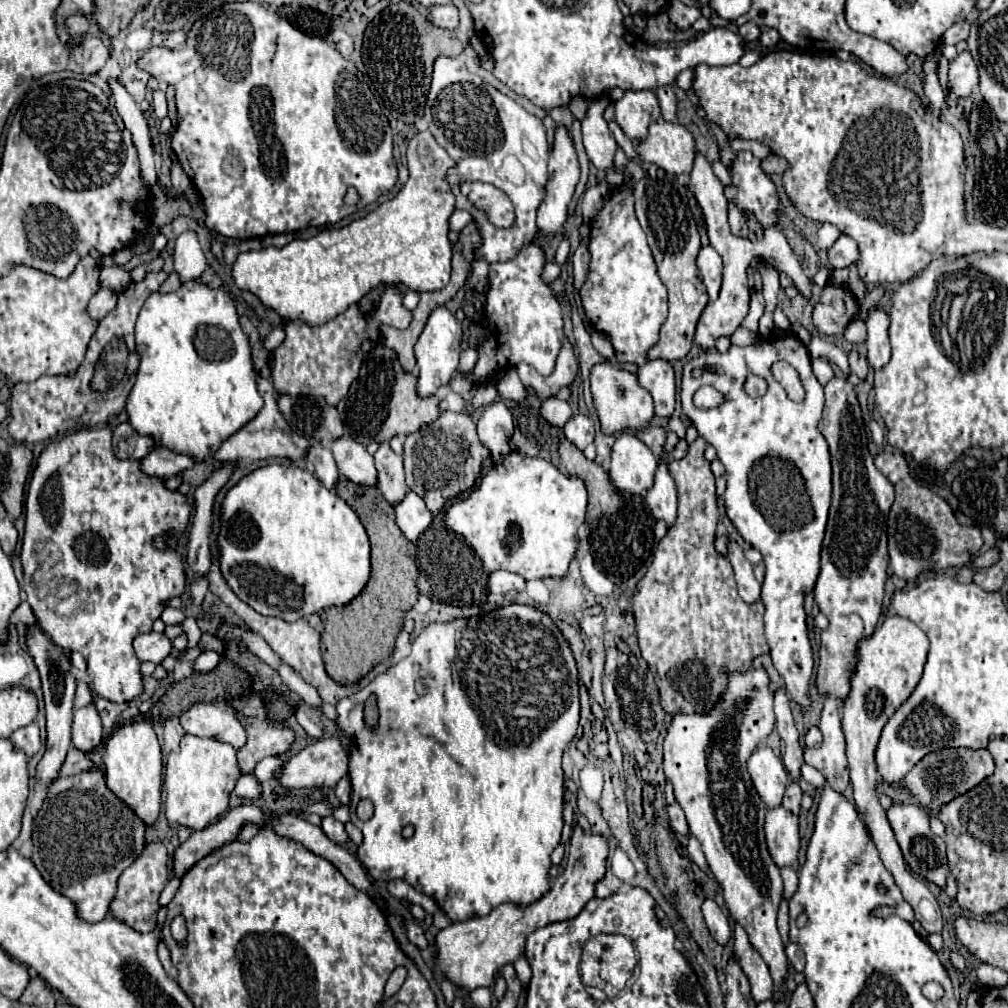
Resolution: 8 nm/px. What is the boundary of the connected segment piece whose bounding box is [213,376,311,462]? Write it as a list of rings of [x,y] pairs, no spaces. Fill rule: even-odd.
[[[257,376],[257,390],[265,400],[265,406],[261,408],[261,412],[249,422],[245,424],[237,434],[233,434],[229,440],[225,440],[221,444],[221,448],[217,450],[215,460],[267,460],[267,458],[289,458],[289,460],[301,460],[307,458],[307,446],[311,446],[311,442],[299,434],[295,434],[289,424],[283,420],[279,408],[277,408],[277,398],[275,398],[275,390],[269,378]]]

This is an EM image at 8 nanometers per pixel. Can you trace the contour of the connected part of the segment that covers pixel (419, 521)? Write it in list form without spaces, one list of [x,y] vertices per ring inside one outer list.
[[[407,492],[405,500],[395,506],[395,514],[397,514],[397,524],[401,532],[413,544],[433,522],[433,514],[425,508],[423,498],[419,498],[415,492]]]

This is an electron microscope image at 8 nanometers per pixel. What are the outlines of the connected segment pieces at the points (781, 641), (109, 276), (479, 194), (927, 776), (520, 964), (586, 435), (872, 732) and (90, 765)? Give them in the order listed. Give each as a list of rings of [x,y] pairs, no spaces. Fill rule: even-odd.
[[[783,336],[773,340],[763,340],[757,346],[731,346],[725,354],[707,350],[699,358],[693,358],[683,368],[683,380],[681,380],[681,406],[687,418],[695,424],[699,430],[699,436],[703,436],[709,444],[717,448],[719,460],[725,464],[725,480],[727,490],[723,494],[727,516],[737,526],[739,534],[749,542],[753,548],[757,548],[763,554],[765,562],[765,582],[763,582],[763,604],[765,604],[765,634],[767,642],[771,646],[771,658],[775,668],[779,670],[781,678],[785,680],[787,694],[799,702],[803,708],[811,702],[809,700],[809,680],[813,674],[813,652],[807,636],[807,624],[805,624],[805,610],[803,610],[803,596],[805,590],[811,590],[815,586],[817,574],[819,574],[819,552],[821,552],[821,540],[827,524],[827,512],[831,504],[831,456],[829,446],[823,434],[817,428],[817,422],[823,412],[823,386],[817,382],[817,378],[811,372],[811,360],[807,354],[807,348],[795,338],[795,336]],[[777,360],[789,362],[801,376],[805,398],[803,402],[791,402],[779,382],[775,382],[771,374],[771,364]],[[695,368],[709,368],[711,372],[705,372],[703,376],[695,378]],[[747,374],[757,374],[767,380],[767,394],[761,398],[751,398],[743,392],[743,382]],[[711,384],[719,392],[727,396],[727,402],[711,408],[711,410],[697,410],[691,402],[693,394],[699,390],[699,386]]]
[[[103,266],[99,282],[101,282],[103,288],[121,292],[121,290],[125,290],[131,284],[131,274],[125,268],[121,268],[121,266],[109,266],[109,268]]]
[[[461,182],[461,192],[483,210],[495,228],[511,228],[515,224],[515,212],[506,194],[487,182]]]
[[[943,748],[937,752],[927,754],[925,758],[921,758],[911,772],[903,778],[903,784],[907,786],[907,790],[911,792],[911,798],[927,810],[929,820],[931,820],[931,830],[937,836],[945,834],[945,828],[939,820],[939,810],[941,806],[945,806],[947,802],[951,802],[953,798],[957,798],[959,794],[965,794],[967,790],[975,788],[977,784],[983,782],[985,778],[989,778],[995,770],[993,758],[991,754],[983,748],[983,750],[959,750],[959,748]]]
[[[521,956],[513,966],[515,966],[515,970],[517,970],[517,976],[519,976],[521,984],[523,984],[523,986],[527,986],[527,984],[529,984],[529,980],[531,980],[531,966],[529,966],[527,958],[525,958],[525,956]]]
[[[577,414],[575,418],[571,418],[571,420],[565,424],[563,434],[565,434],[567,440],[573,442],[579,450],[585,450],[585,448],[593,442],[595,426],[593,426],[593,422],[591,422],[589,416]]]
[[[901,616],[885,618],[885,622],[875,630],[875,634],[871,638],[865,638],[859,644],[859,654],[857,654],[859,662],[851,678],[851,694],[847,696],[843,704],[841,724],[843,724],[845,738],[847,738],[847,760],[849,760],[851,786],[853,786],[855,806],[859,810],[859,816],[863,816],[869,828],[869,834],[881,854],[881,860],[885,868],[893,874],[897,886],[903,892],[903,898],[913,906],[915,918],[931,934],[931,932],[941,932],[941,926],[943,926],[941,910],[939,910],[937,900],[929,892],[925,880],[911,876],[907,870],[901,848],[895,840],[891,824],[887,822],[887,812],[879,804],[877,784],[881,782],[881,778],[877,774],[875,758],[873,758],[883,726],[887,724],[891,714],[911,696],[911,690],[915,690],[915,686],[919,684],[923,666],[927,660],[927,650],[929,650],[929,638],[911,620],[901,618]],[[923,900],[927,900],[929,904],[921,906]]]
[[[71,748],[67,758],[65,758],[65,764],[61,768],[61,776],[73,776],[73,774],[83,774],[87,770],[99,770],[103,776],[105,776],[105,766],[101,764],[95,764],[87,754]]]

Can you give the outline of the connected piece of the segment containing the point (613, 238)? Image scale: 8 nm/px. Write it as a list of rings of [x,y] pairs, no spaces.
[[[627,184],[613,192],[599,216],[595,218],[591,226],[591,242],[589,242],[589,252],[591,252],[591,270],[587,282],[581,286],[581,302],[583,302],[583,312],[591,320],[597,332],[605,334],[607,340],[615,348],[615,358],[619,362],[635,362],[643,366],[643,362],[649,362],[647,350],[655,346],[659,340],[659,330],[667,318],[667,288],[663,286],[647,238],[639,226],[639,220],[635,218],[633,210],[633,186]]]

